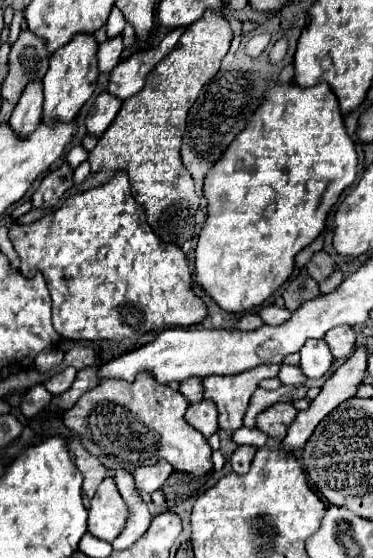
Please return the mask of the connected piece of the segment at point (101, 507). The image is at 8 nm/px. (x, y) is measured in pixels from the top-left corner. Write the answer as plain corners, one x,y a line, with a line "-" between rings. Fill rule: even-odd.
105,478
91,500
89,532
105,542
113,542
123,532
127,518
129,508
125,500
115,488
115,482
111,478

